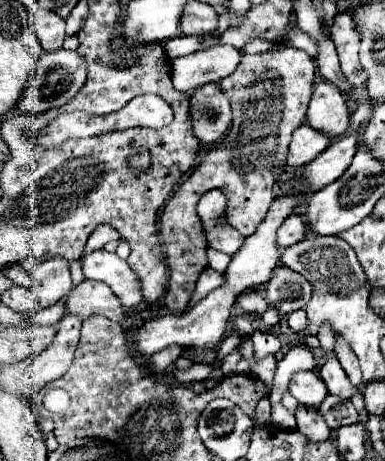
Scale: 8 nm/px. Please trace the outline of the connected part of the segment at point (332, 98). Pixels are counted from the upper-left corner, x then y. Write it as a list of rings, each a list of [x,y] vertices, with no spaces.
[[[322,80],[314,86],[310,104],[308,104],[308,124],[328,136],[340,136],[348,130],[348,102],[336,84]]]

